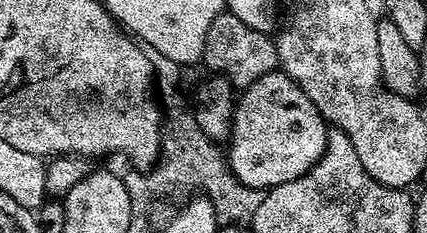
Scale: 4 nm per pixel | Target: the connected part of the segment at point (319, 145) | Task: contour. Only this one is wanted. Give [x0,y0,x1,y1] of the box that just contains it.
[229,70,328,190]

